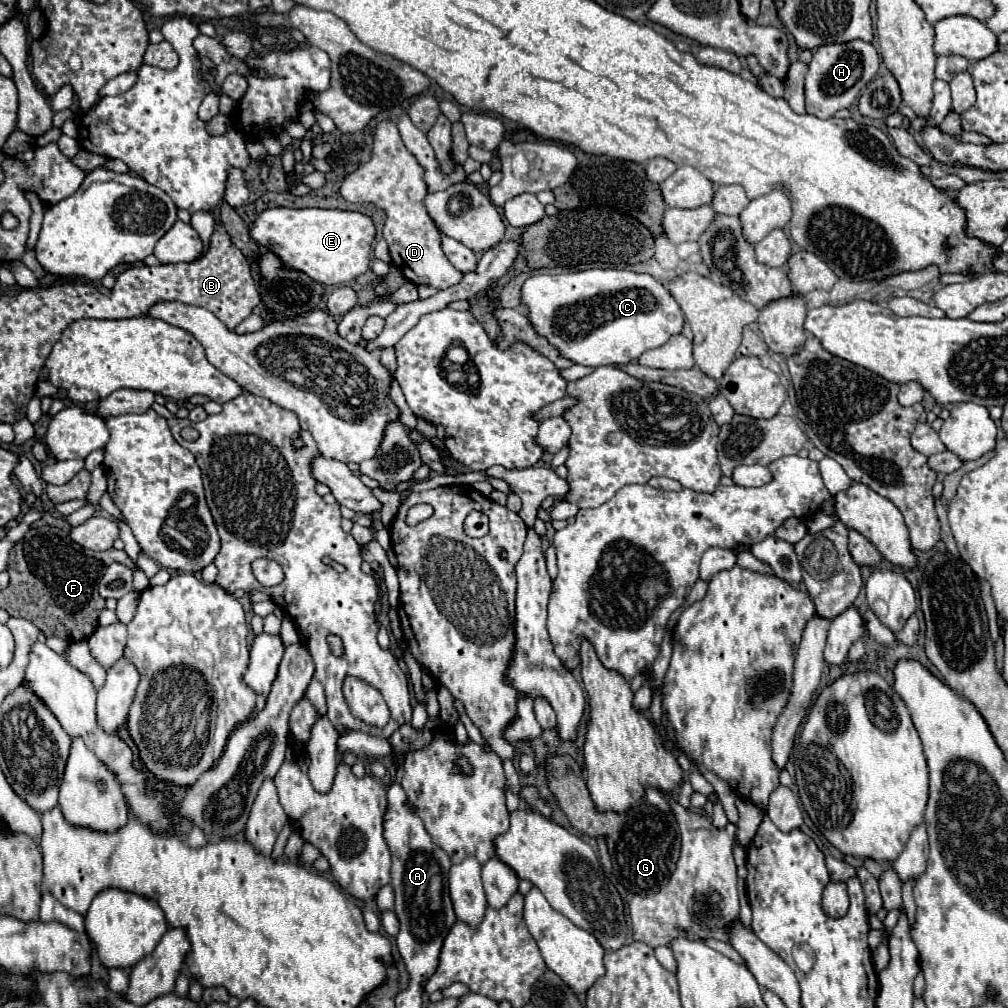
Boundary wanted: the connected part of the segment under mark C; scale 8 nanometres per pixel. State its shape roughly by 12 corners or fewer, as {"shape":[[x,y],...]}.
{"shape":[[586,269],[522,285],[532,327],[588,367],[682,333],[652,275]]}

